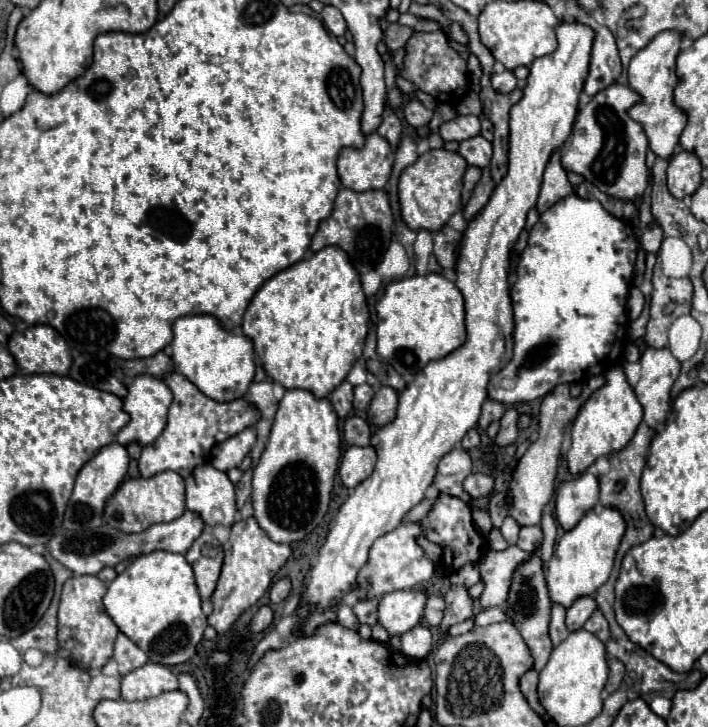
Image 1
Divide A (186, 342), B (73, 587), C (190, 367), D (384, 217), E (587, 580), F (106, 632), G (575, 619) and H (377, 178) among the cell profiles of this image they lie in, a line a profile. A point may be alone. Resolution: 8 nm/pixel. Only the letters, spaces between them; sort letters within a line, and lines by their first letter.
A C
B F
D
E
G
H

